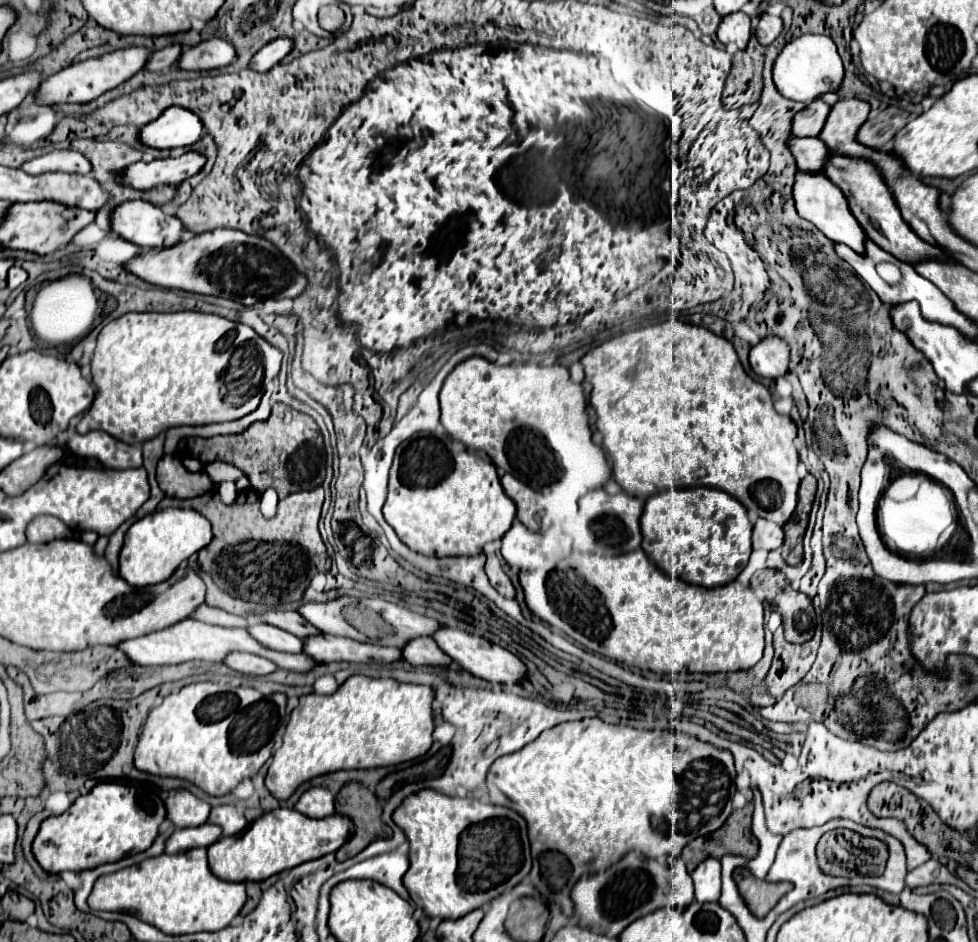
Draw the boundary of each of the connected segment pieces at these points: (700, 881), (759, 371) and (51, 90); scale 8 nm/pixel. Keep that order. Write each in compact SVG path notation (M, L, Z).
M718 859L702 861L694 869L692 879L694 879L694 899L698 903L718 901L718 893L720 893L720 861Z
M766 337L750 349L750 367L756 375L776 379L788 371L790 347L780 337Z
M130 47L130 49L106 53L98 59L74 63L74 65L62 69L60 73L46 77L42 81L38 93L34 93L36 105L52 107L52 105L62 105L62 103L90 103L90 101L98 99L102 93L106 93L106 91L118 87L120 83L128 81L134 73L138 73L144 67L144 61L148 55L150 55L150 51L144 47Z

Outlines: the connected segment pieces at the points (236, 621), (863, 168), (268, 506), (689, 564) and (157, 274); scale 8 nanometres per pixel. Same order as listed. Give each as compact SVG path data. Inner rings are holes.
M200 605L194 613L192 613L192 619L198 619L198 621L204 621L204 623L210 623L210 625L220 625L220 627L242 627L248 631L248 621L244 617L236 617L236 615L230 615L222 609L216 609L216 607L210 607L210 605Z
M832 153L832 157L828 157L824 163L824 173L826 177L830 177L834 185L842 189L842 193L848 199L852 215L864 229L866 237L870 237L878 247L886 249L888 253L892 253L894 257L906 263L916 263L916 261L922 261L924 257L948 259L940 249L936 249L934 245L928 245L926 241L918 239L916 233L912 233L910 225L906 225L906 221L900 217L900 209L892 197L892 191L888 189L886 181L882 181L884 177L880 169L874 167L874 163L858 159L858 157L842 157Z
M268 489L266 493L260 495L260 511L264 517L272 517L276 513L276 505L278 505L278 495L274 489Z
M694 487L694 489L668 489L656 493L646 501L640 525L644 535L642 549L646 551L648 559L654 565L658 565L662 571L670 573L676 579L688 581L690 585L700 585L710 589L734 581L738 573L746 567L752 553L752 541L750 541L752 523L748 521L744 505L718 489Z
M214 229L200 233L188 241L180 241L172 247L166 249L144 249L144 253L132 257L130 261L124 263L124 269L136 277L140 277L146 283L164 287L164 289L182 289L190 293L200 293L200 295L214 295L214 297L224 297L238 301L242 305L248 305L248 295L254 297L256 301L266 301L266 299L294 299L298 293L306 289L306 277L302 273L296 273L294 265L282 257L282 253L266 239L246 235L242 231L234 229Z

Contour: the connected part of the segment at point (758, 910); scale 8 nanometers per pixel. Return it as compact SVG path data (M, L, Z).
M738 867L732 877L744 903L758 919L762 919L792 889L790 883L768 883L764 879L758 881L756 877L750 877L750 871L746 867Z

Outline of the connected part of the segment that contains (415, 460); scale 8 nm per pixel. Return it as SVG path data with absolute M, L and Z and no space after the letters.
M420 431L398 445L384 519L414 553L430 557L478 555L486 543L504 537L514 515L516 505L502 493L494 465L456 449L448 435Z

